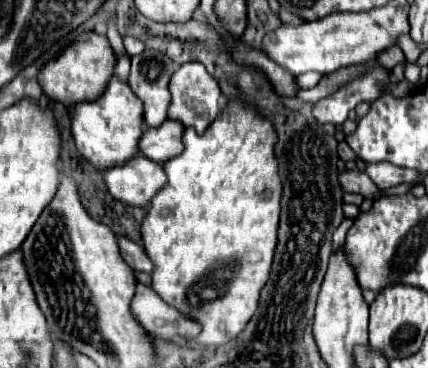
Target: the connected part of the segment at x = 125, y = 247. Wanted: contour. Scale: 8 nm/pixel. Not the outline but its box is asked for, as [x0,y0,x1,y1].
[118,239,154,273]

